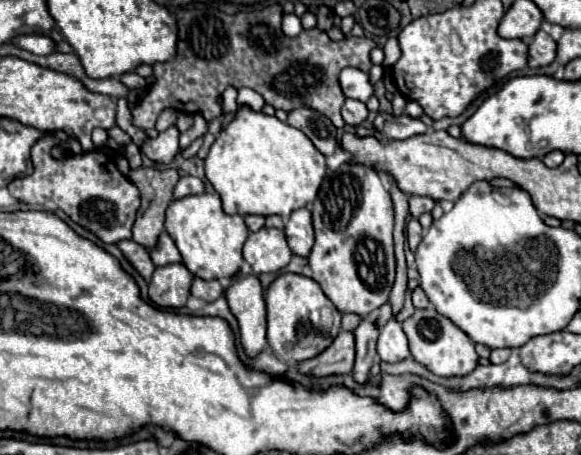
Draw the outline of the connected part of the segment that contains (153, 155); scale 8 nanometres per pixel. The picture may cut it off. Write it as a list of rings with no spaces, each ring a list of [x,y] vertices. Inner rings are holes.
[[[177,126],[167,128],[155,140],[147,138],[145,144],[141,146],[141,150],[153,162],[171,164],[173,158],[179,154],[179,130],[177,130]]]

